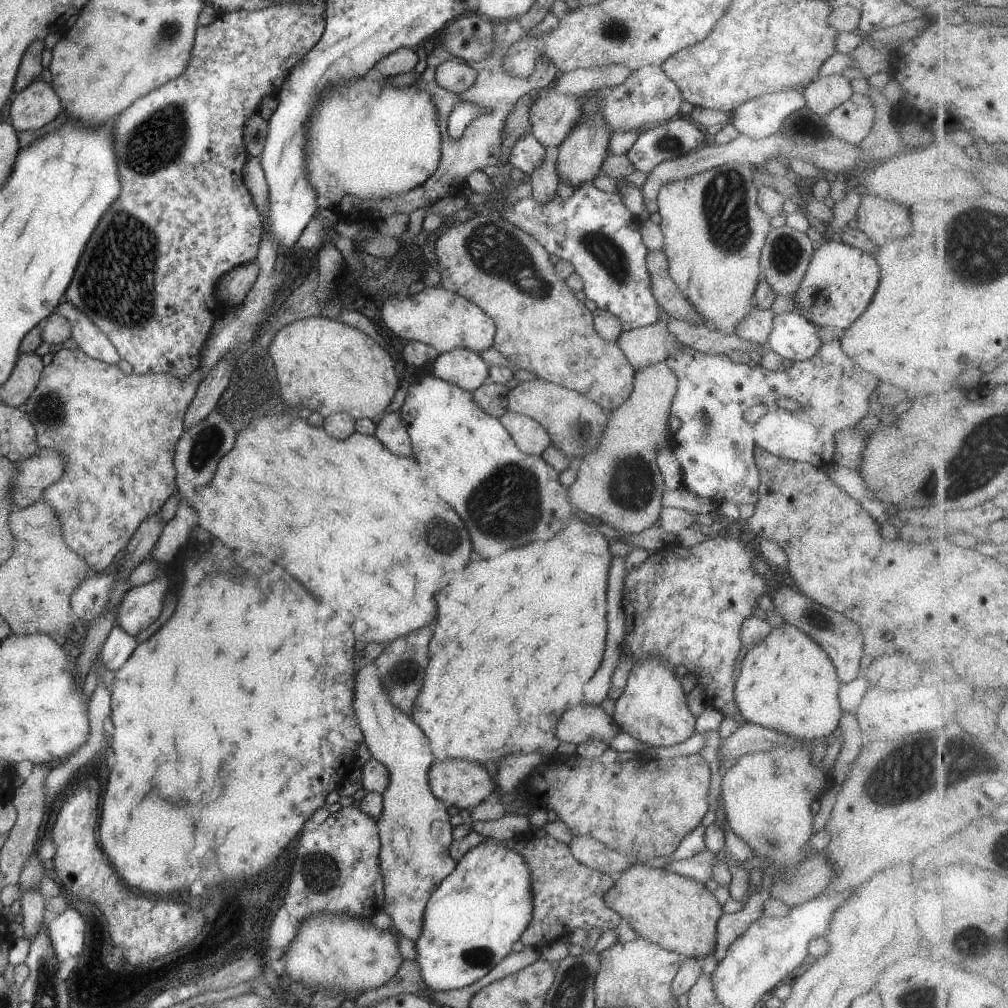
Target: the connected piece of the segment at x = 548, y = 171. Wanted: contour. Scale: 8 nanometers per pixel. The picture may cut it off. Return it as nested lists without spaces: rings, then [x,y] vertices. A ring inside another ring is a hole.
[[[555,151],[548,152],[546,160],[530,174],[532,196],[536,202],[544,204],[557,197],[560,178],[556,172]]]

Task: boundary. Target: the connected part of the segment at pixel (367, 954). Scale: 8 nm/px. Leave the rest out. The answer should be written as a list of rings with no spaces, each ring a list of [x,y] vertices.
[[[314,914],[298,930],[296,938],[290,942],[290,948],[284,952],[277,966],[286,968],[286,974],[296,982],[312,986],[313,990],[328,990],[328,994],[346,994],[356,990],[364,993],[383,986],[392,980],[400,964],[404,962],[398,950],[398,939],[390,930],[378,930],[366,918],[352,918],[342,914]]]

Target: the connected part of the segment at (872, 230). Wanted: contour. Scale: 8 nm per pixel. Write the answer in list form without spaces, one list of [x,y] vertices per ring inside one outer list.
[[[861,195],[855,219],[857,227],[879,247],[912,232],[909,207],[874,195]]]

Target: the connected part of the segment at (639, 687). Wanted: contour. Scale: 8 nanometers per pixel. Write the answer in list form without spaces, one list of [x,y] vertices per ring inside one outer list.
[[[649,657],[643,661],[634,662],[625,691],[615,700],[613,717],[620,731],[653,747],[676,745],[696,732],[694,725],[697,718],[688,709],[687,694],[680,678],[674,675],[674,670],[674,667],[659,657]]]

